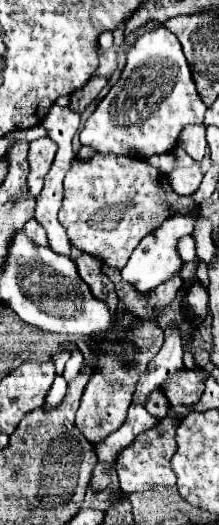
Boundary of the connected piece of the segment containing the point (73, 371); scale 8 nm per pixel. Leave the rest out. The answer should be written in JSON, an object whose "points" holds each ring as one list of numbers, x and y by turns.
{"points":[[64,343,62,347,64,347,64,349,70,349,71,353,71,357,63,371,64,379,69,382,82,373,81,370,84,366,84,357,80,349,78,349,78,347,74,347,72,343]]}

